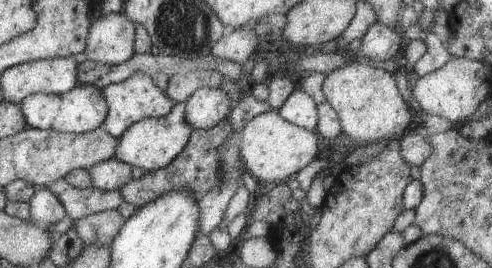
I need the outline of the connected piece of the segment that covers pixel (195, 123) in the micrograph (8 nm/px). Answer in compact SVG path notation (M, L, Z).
M220 88L196 89L184 105L184 121L194 130L211 128L227 118L230 111L230 99Z

